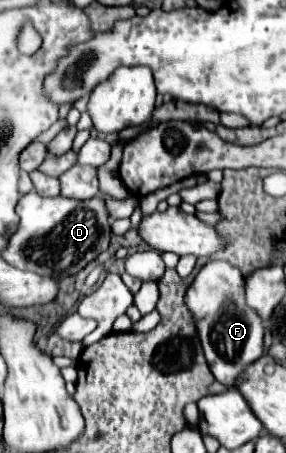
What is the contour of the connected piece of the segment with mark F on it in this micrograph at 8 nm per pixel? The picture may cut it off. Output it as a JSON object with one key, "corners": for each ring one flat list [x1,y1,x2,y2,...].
{"corners":[[222,260,208,262,186,292,186,306,196,318,202,348,214,378,226,388,236,388,246,368,264,354,264,326,258,314,244,302,244,278,240,270]]}

